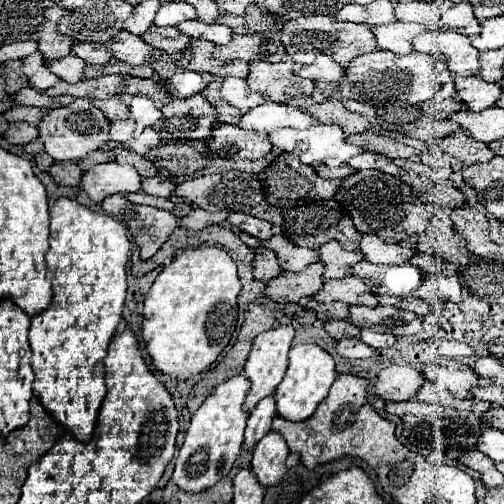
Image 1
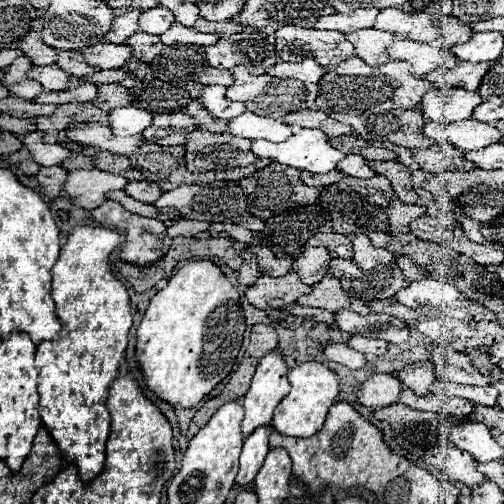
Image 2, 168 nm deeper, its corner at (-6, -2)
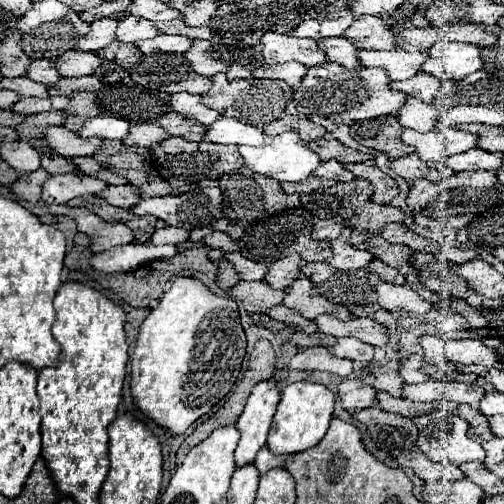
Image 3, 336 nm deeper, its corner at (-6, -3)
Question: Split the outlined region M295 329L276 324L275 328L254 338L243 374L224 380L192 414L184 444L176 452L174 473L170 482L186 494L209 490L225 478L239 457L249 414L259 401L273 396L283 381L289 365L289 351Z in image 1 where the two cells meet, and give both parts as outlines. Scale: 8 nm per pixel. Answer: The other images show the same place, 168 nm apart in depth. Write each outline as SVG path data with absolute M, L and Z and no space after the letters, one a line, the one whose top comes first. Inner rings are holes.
M276 324L275 328L260 333L254 338L251 351L243 369L244 378L249 382L249 389L242 405L242 410L250 414L257 407L259 401L268 396L273 396L278 385L283 381L289 365L289 351L295 329L292 326Z
M244 374L224 380L192 414L184 444L176 452L174 473L170 482L186 494L209 490L225 478L239 457L249 414L242 410L249 382Z

